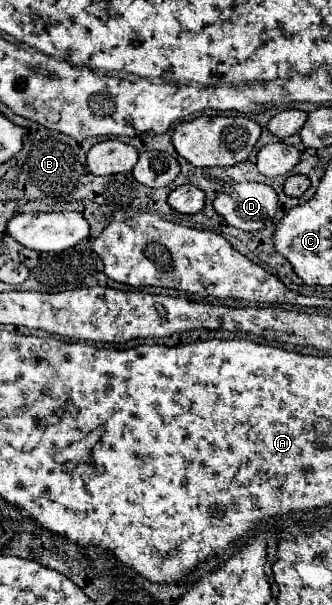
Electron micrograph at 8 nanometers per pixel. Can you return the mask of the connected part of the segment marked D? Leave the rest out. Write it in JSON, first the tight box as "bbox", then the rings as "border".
{"bbox":[214,183,278,231],"border":[[[240,183],[214,199],[216,213],[232,227],[258,231],[274,221],[278,195],[264,183]]]}

